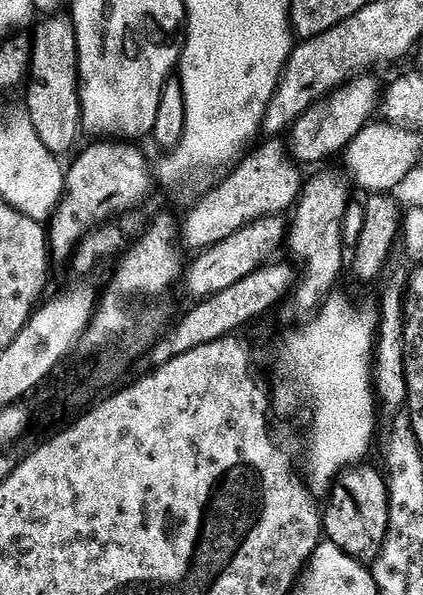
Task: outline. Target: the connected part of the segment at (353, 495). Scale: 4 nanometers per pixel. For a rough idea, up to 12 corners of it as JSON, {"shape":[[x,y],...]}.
{"shape":[[373,469],[332,482],[323,533],[372,563],[389,522],[389,487]]}

